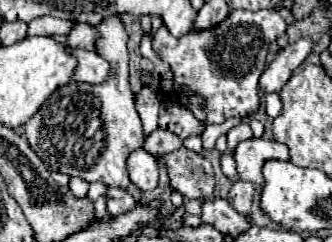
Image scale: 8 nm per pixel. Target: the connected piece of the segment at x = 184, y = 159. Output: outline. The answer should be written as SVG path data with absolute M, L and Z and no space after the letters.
M184 146L162 156L168 164L170 186L184 198L188 196L210 196L214 190L214 172L210 162Z

